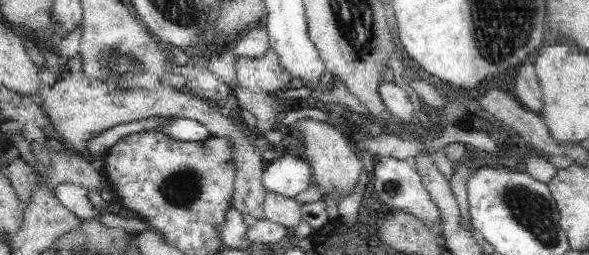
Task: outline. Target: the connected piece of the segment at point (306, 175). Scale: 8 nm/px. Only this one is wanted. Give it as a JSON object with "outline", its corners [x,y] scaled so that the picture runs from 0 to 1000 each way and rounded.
{"outline":[[[475,600],[474,627],[469,616],[467,635],[452,639],[443,710],[453,753],[494,776],[503,776],[531,714],[525,643],[497,612],[475,620]]]}

